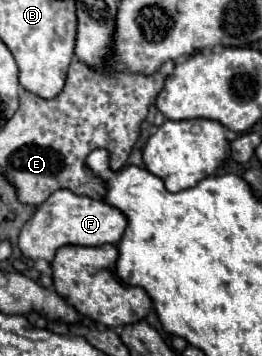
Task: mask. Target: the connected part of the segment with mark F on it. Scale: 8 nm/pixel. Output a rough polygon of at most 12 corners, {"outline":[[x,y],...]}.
{"outline":[[57,190],[21,228],[25,258],[117,244],[127,216]]}

